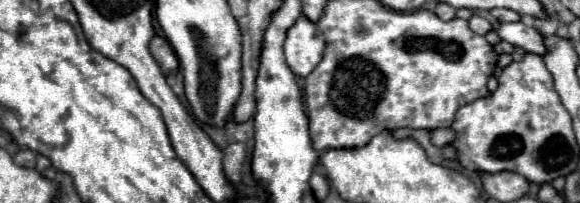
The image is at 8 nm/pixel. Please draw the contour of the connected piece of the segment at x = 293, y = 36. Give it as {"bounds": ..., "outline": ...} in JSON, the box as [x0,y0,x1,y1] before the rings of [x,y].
{"bounds":[285,17,325,77],"outline":[[[299,17],[285,39],[285,59],[297,77],[307,77],[323,57],[325,37],[307,17]]]}

